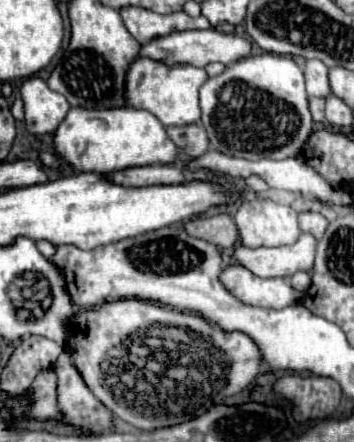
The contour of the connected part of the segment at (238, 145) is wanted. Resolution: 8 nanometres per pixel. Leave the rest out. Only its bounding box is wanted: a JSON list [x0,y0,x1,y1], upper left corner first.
[200,53,312,161]

